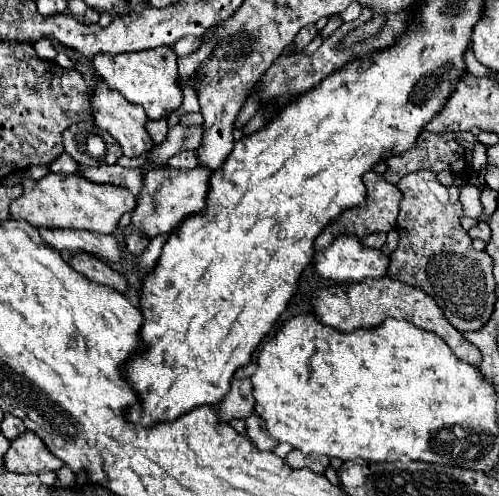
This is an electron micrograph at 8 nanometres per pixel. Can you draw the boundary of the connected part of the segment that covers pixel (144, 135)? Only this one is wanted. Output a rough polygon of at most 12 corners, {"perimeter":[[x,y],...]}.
{"perimeter":[[97,83],[95,125],[119,141],[125,157],[151,153],[141,107]]}

